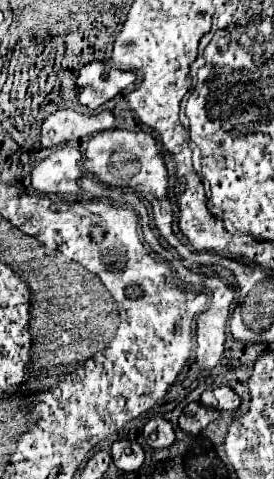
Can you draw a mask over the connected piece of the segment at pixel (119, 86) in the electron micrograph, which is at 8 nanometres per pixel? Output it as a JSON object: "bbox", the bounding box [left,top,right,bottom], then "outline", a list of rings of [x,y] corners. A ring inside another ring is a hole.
{"bbox":[79,62,137,110],"outline":[[[91,62],[79,70],[79,102],[91,110],[103,106],[121,94],[137,78],[135,72],[123,72],[103,62]]]}

